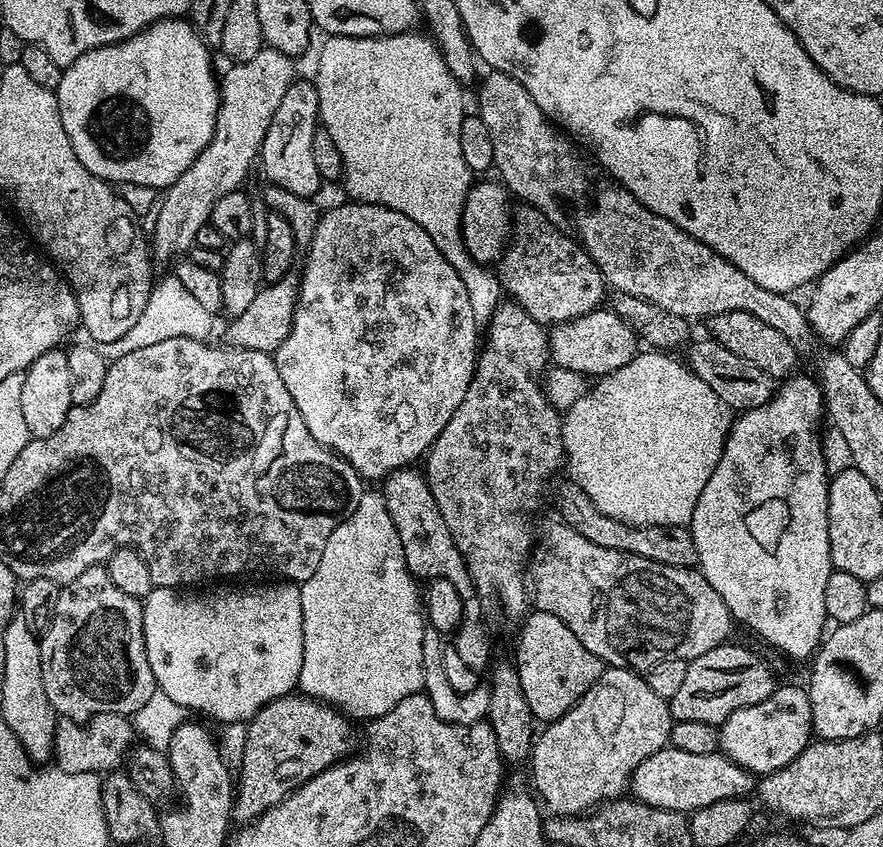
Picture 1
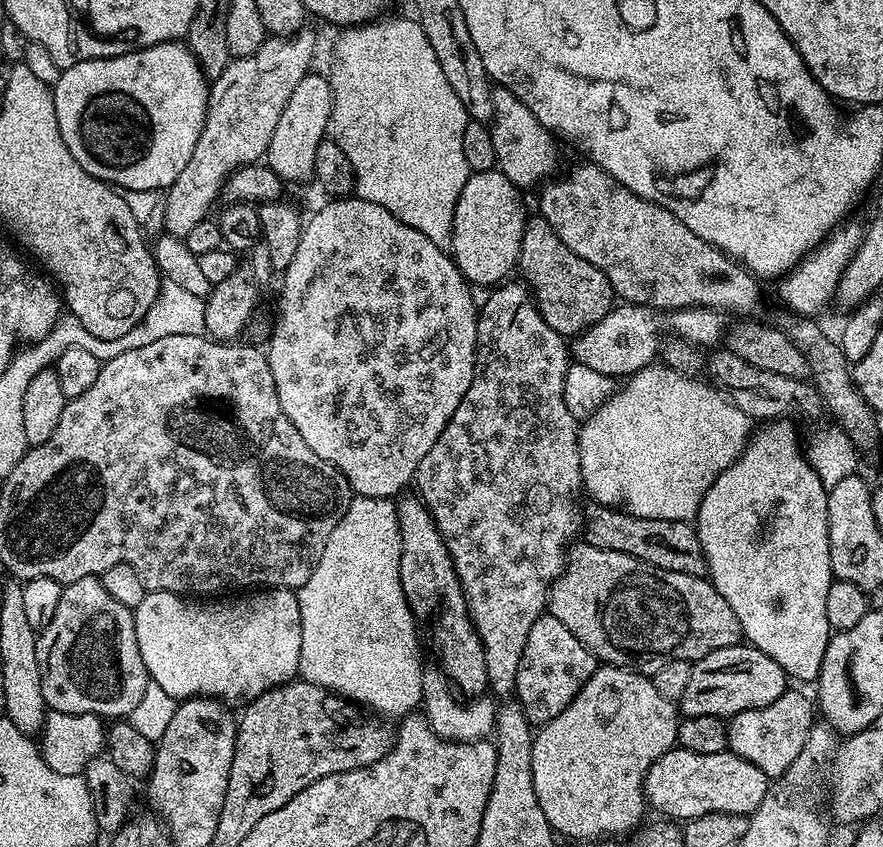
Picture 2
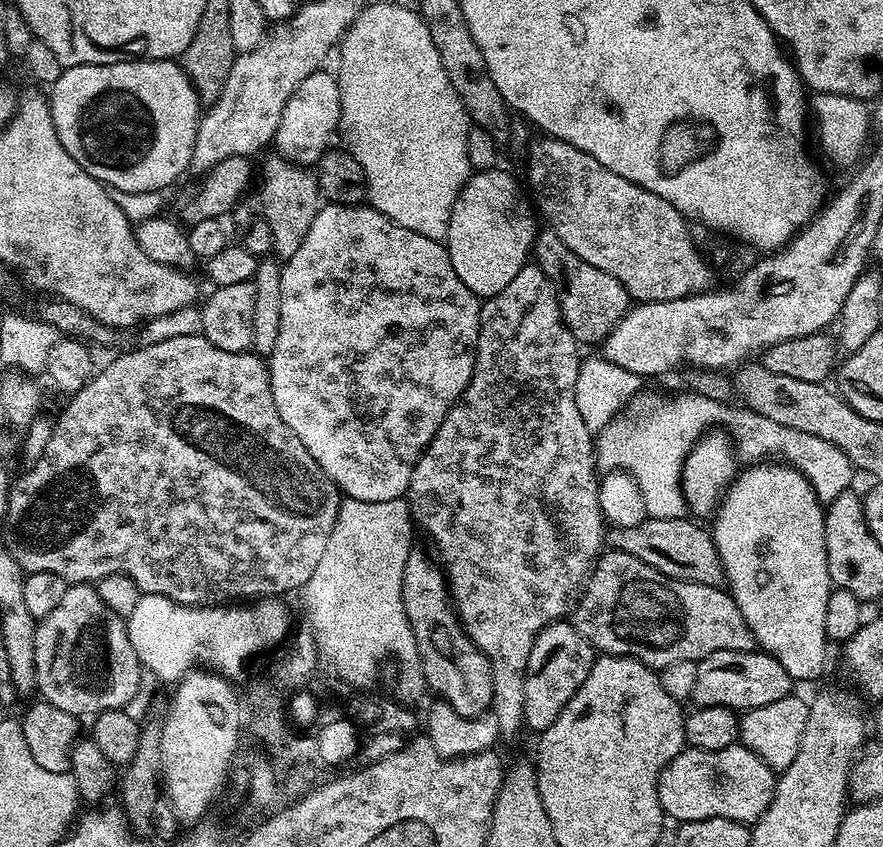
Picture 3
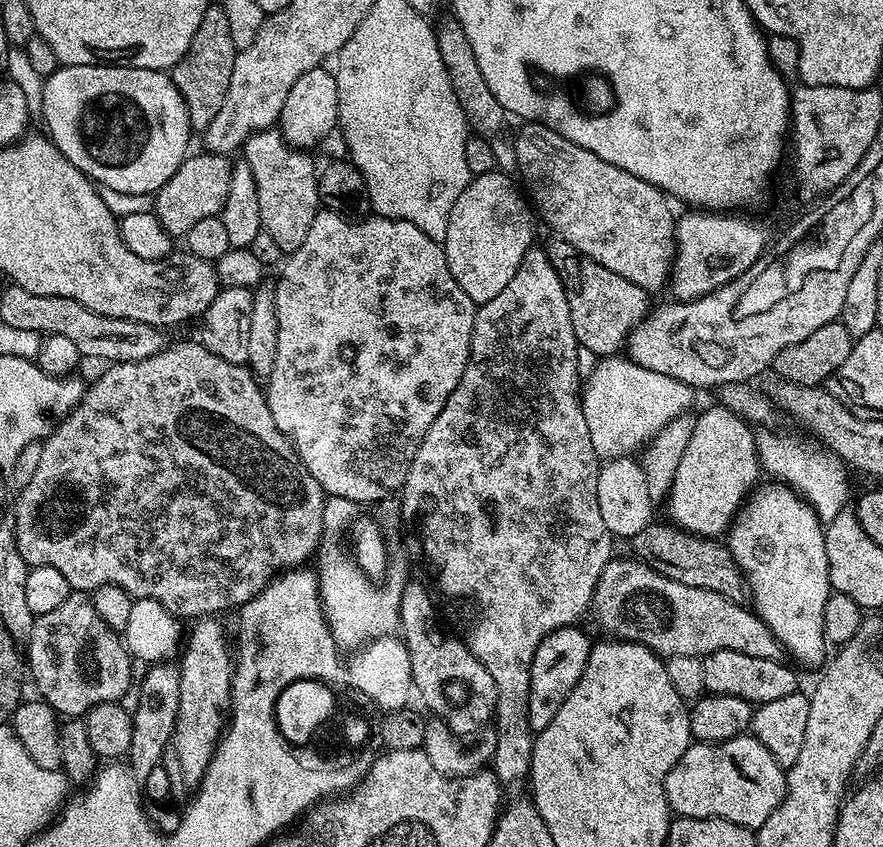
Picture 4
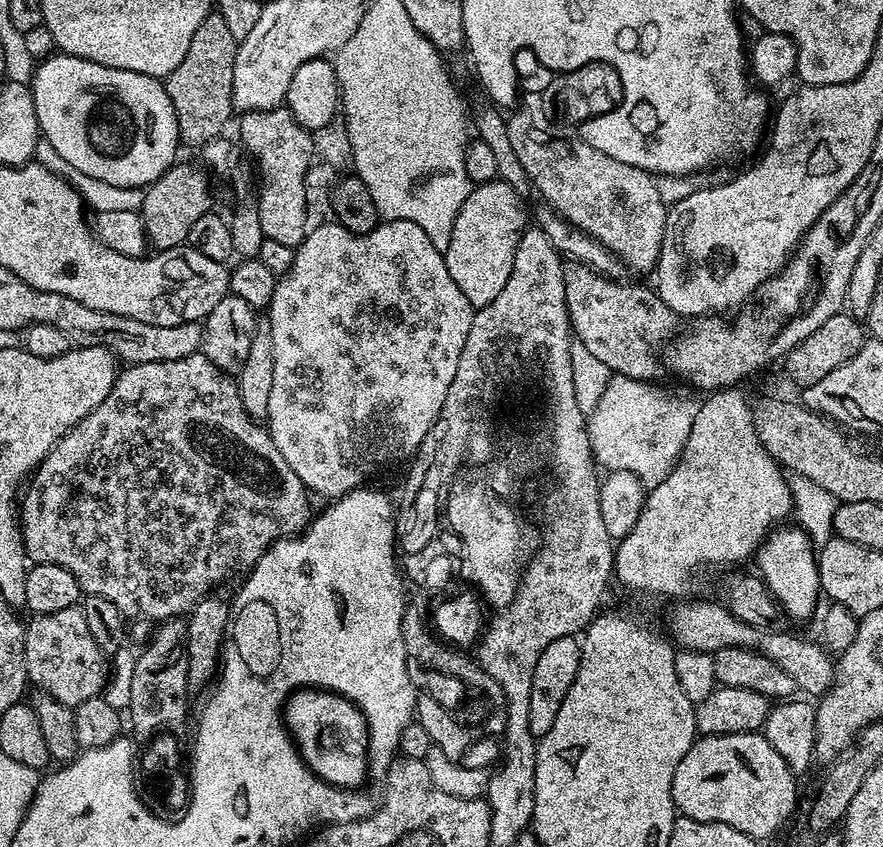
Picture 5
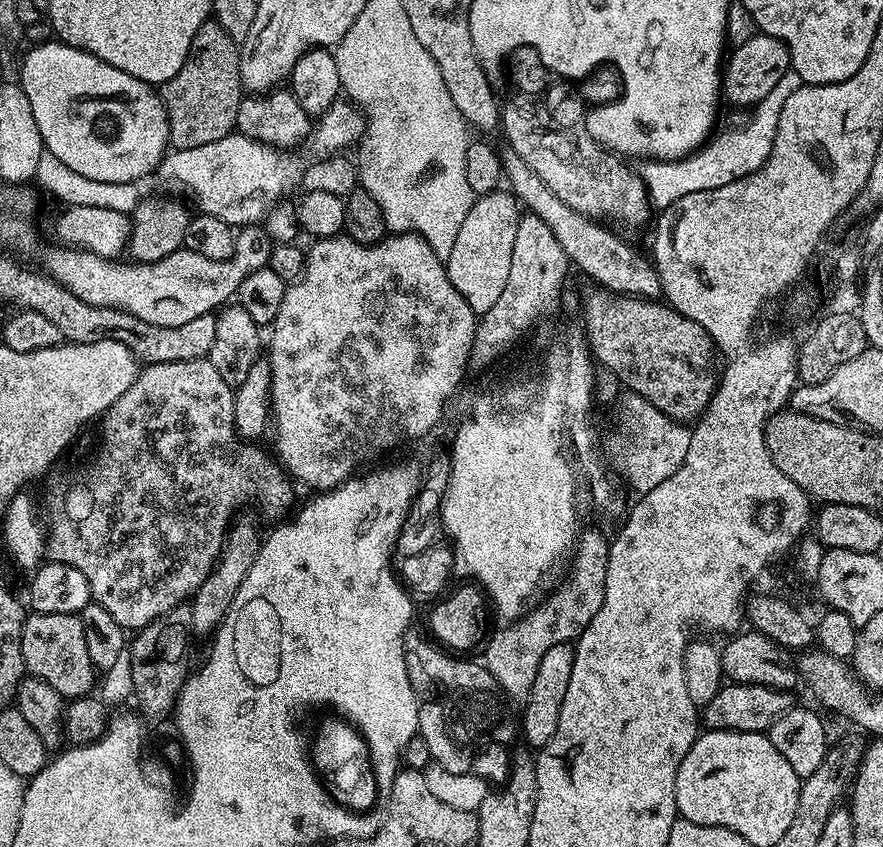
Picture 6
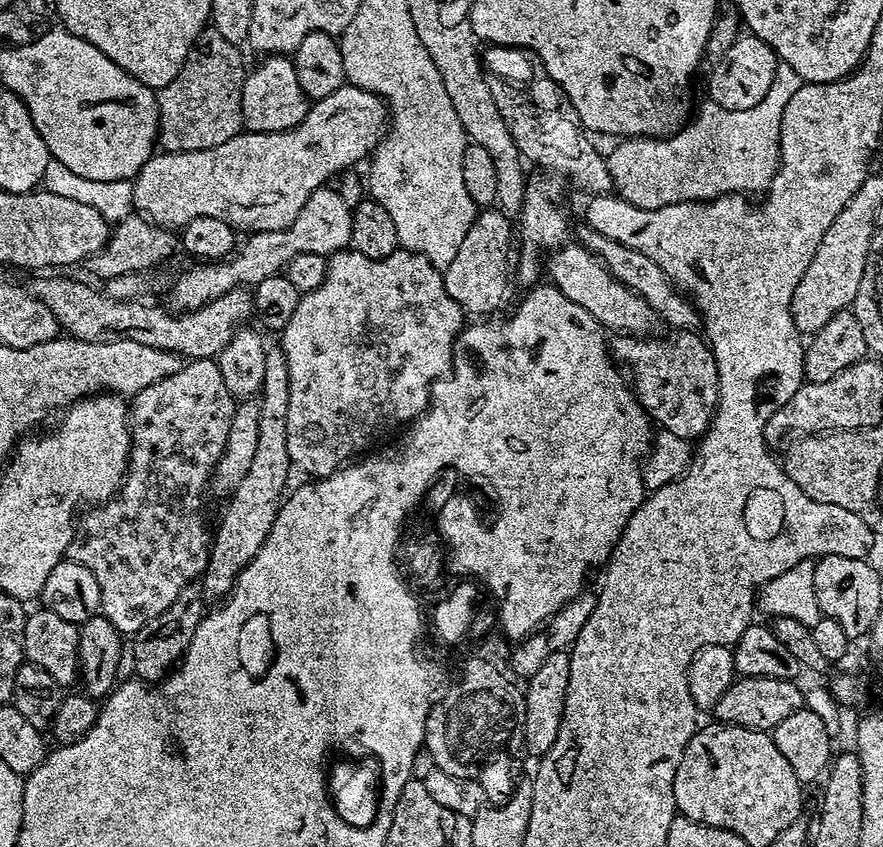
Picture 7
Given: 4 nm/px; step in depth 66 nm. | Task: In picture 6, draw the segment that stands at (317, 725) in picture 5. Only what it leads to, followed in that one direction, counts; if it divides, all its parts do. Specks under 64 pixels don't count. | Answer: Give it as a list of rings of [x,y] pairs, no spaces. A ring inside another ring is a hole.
[[[330,716],[313,737],[310,759],[321,781],[336,795],[349,811],[371,811],[379,797],[376,774],[372,766],[371,749],[355,725]]]

